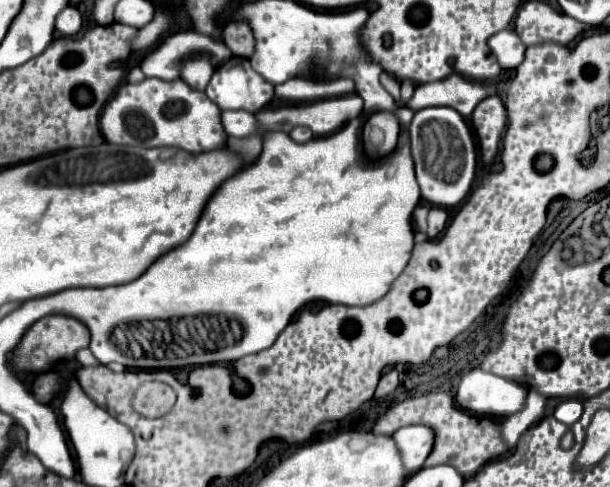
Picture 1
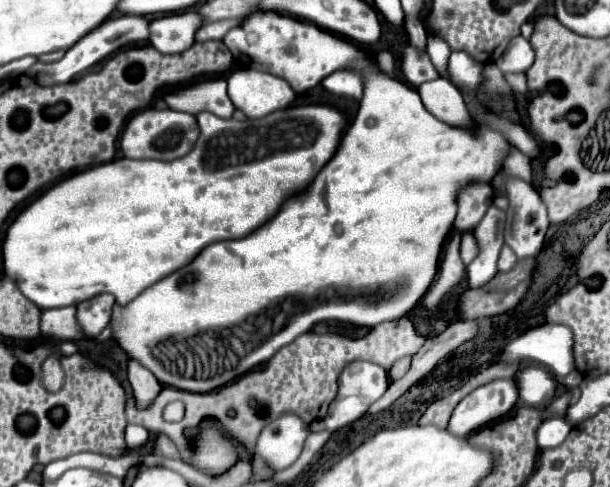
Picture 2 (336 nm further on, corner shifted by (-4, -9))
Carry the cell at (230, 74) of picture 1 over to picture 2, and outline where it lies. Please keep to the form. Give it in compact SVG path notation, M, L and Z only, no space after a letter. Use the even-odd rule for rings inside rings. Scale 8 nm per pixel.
M240 68L228 74L226 82L232 104L248 118L260 118L274 110L288 108L296 98L286 80L252 68Z

